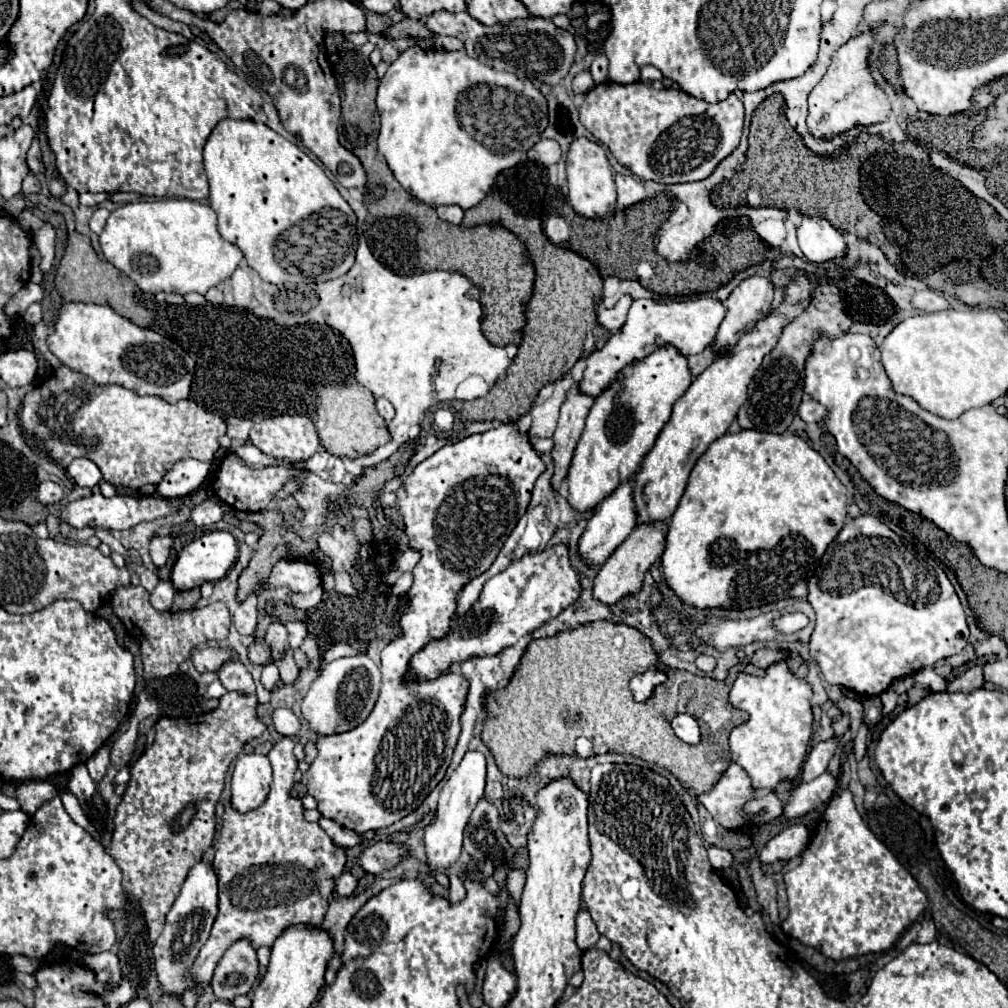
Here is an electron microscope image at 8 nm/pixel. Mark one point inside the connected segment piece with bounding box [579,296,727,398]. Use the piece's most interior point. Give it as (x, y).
(690, 325)

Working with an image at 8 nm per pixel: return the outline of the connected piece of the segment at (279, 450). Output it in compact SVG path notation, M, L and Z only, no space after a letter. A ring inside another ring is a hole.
M301 414L253 419L249 442L267 456L295 462L309 460L321 446L313 420Z

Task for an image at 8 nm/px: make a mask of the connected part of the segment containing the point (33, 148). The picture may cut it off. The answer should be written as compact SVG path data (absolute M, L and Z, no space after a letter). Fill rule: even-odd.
M37 138L33 140L29 148L29 152L27 152L27 164L29 164L29 168L31 168L31 172L33 172L33 174L43 172L43 162L41 162L41 147Z

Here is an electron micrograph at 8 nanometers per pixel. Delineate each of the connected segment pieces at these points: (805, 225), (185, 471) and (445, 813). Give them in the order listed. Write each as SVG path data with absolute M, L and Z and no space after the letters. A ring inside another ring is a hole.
M803 216L801 224L797 226L797 238L803 256L809 262L833 260L843 256L847 248L841 234L831 226L829 220L821 216Z
M193 458L179 460L169 468L169 472L165 472L163 480L157 484L157 492L163 498L187 496L205 484L209 470L211 470L211 464L205 464Z
M467 752L461 764L455 768L451 778L445 782L439 806L437 806L437 818L431 826L425 828L425 850L427 850L427 862L431 866L431 872L449 868L461 854L463 848L463 830L469 822L469 816L473 808L477 806L477 800L481 800L485 788L485 756L479 752Z

